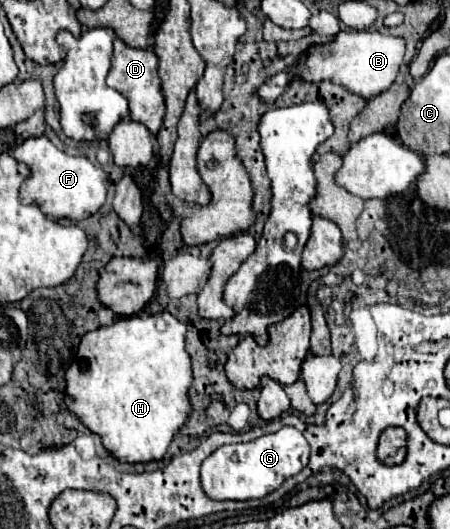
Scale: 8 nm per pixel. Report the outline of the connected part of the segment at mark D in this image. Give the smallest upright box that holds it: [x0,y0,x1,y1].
[107,39,165,135]

